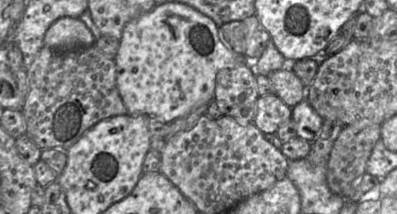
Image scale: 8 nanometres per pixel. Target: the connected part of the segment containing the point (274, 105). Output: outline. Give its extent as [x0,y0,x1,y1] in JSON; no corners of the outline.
[254,93,292,133]

